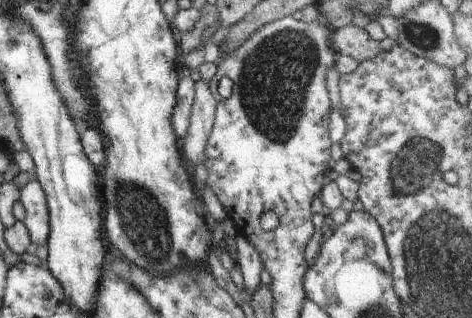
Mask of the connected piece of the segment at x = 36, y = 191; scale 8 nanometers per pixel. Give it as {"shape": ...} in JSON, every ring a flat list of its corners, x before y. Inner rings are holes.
{"shape":[[32,180,20,190,19,200,25,209,24,225,35,244,47,246,50,235,49,209,43,187]]}

